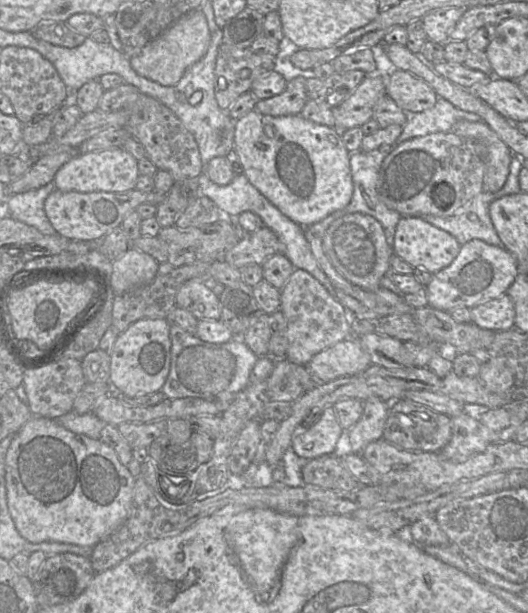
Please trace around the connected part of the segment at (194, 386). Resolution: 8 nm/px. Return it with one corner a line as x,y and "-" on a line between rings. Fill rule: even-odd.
171,324
170,339
171,366
160,391
167,398
224,398
224,395
236,395
250,383
250,376
258,356
241,338
233,338
222,344
206,342
180,326

